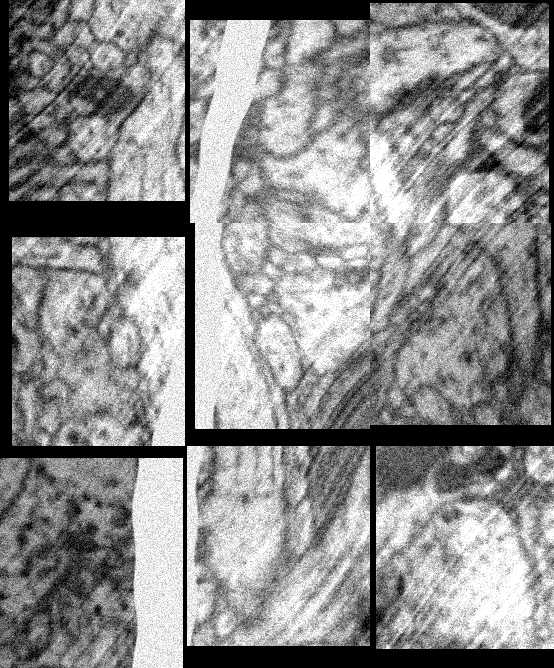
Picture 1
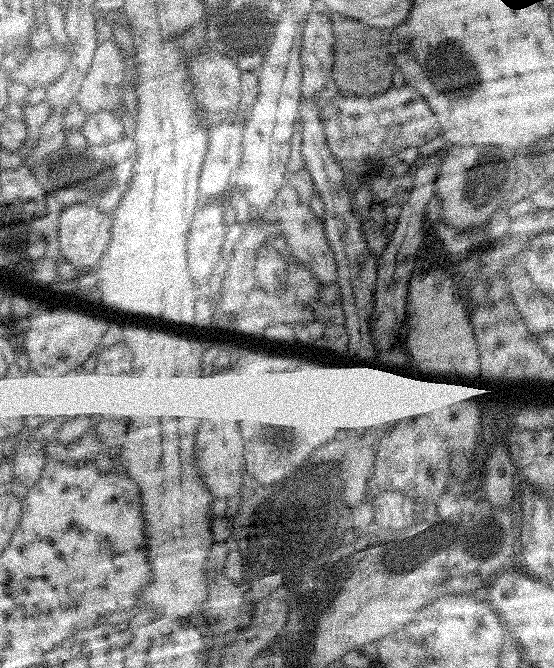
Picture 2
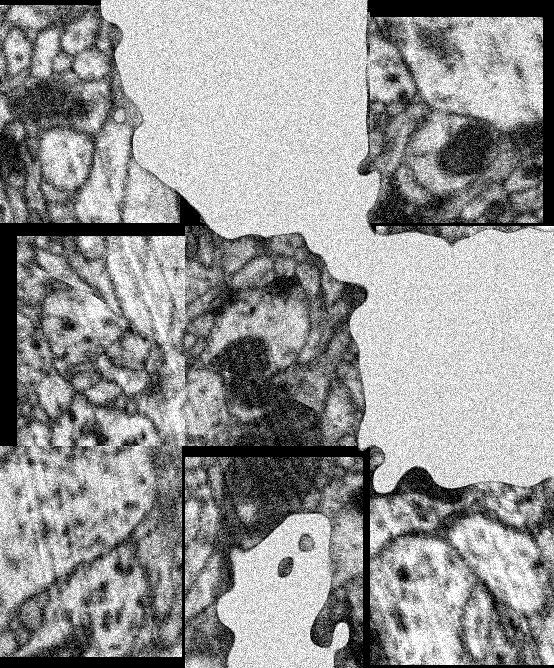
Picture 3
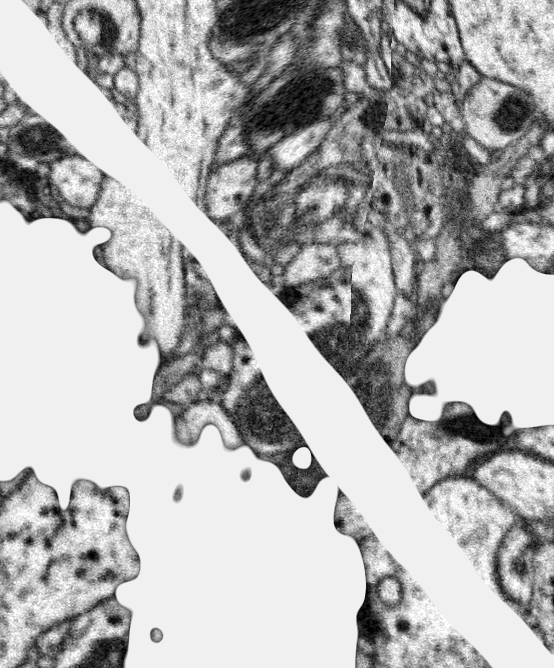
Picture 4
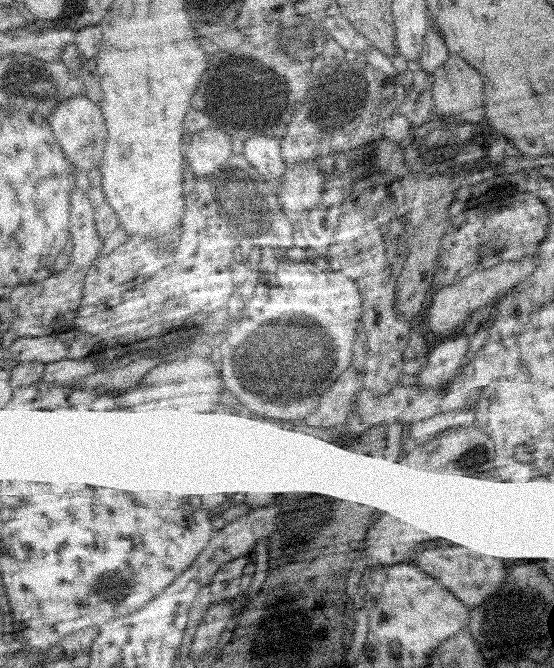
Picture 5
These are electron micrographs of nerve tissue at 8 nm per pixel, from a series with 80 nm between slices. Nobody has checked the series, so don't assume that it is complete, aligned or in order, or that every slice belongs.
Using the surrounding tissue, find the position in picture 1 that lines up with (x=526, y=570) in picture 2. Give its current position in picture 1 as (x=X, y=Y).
(x=532, y=481)

